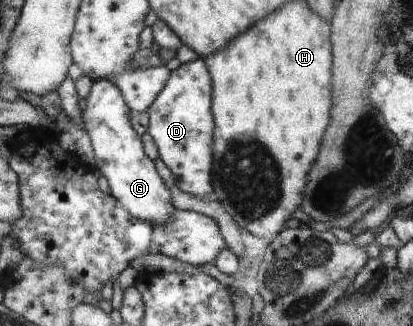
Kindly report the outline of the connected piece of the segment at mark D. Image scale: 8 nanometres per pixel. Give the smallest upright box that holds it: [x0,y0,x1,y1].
[147,57,214,198]

